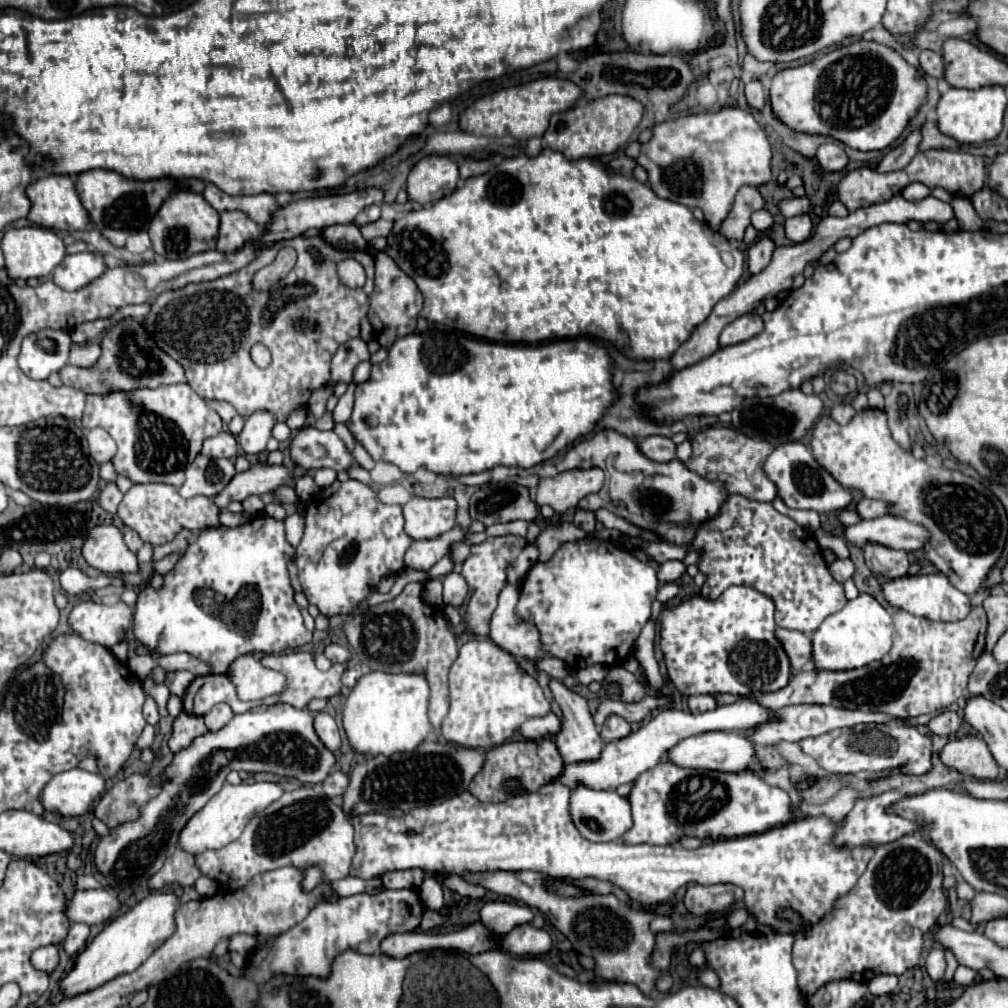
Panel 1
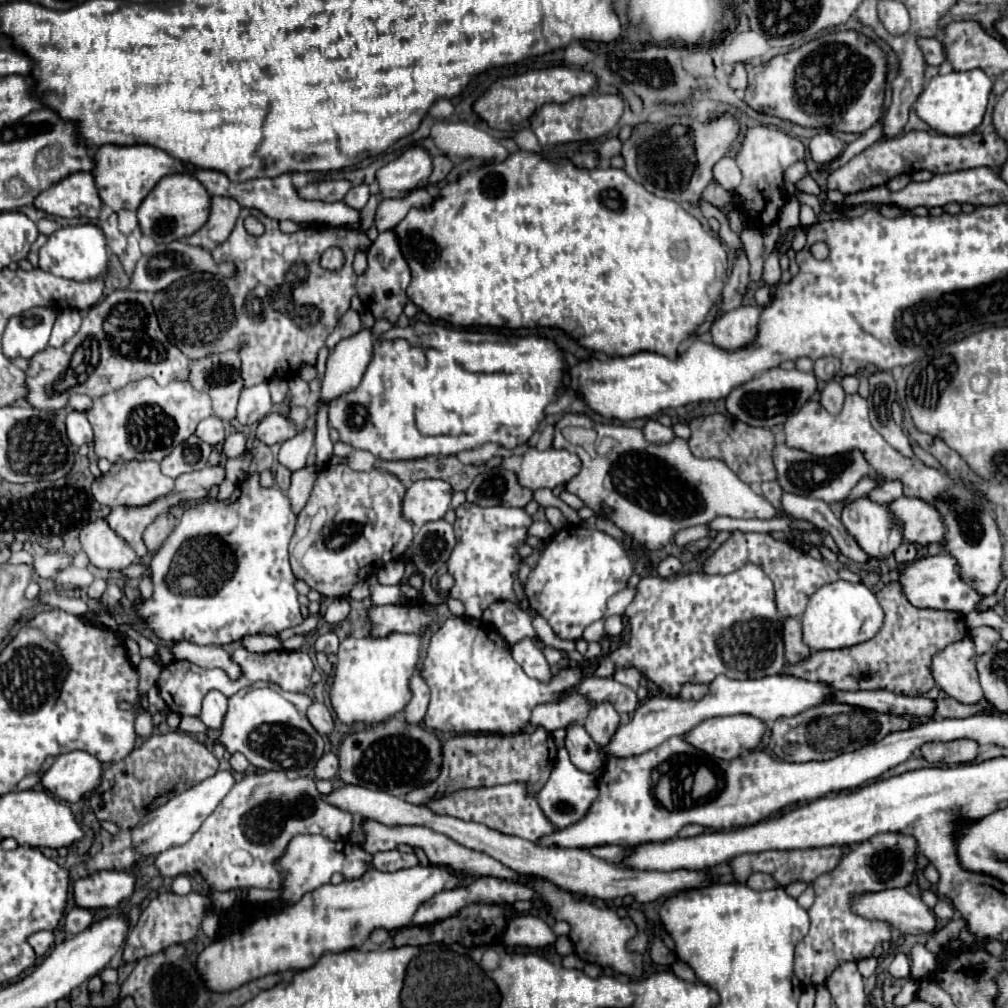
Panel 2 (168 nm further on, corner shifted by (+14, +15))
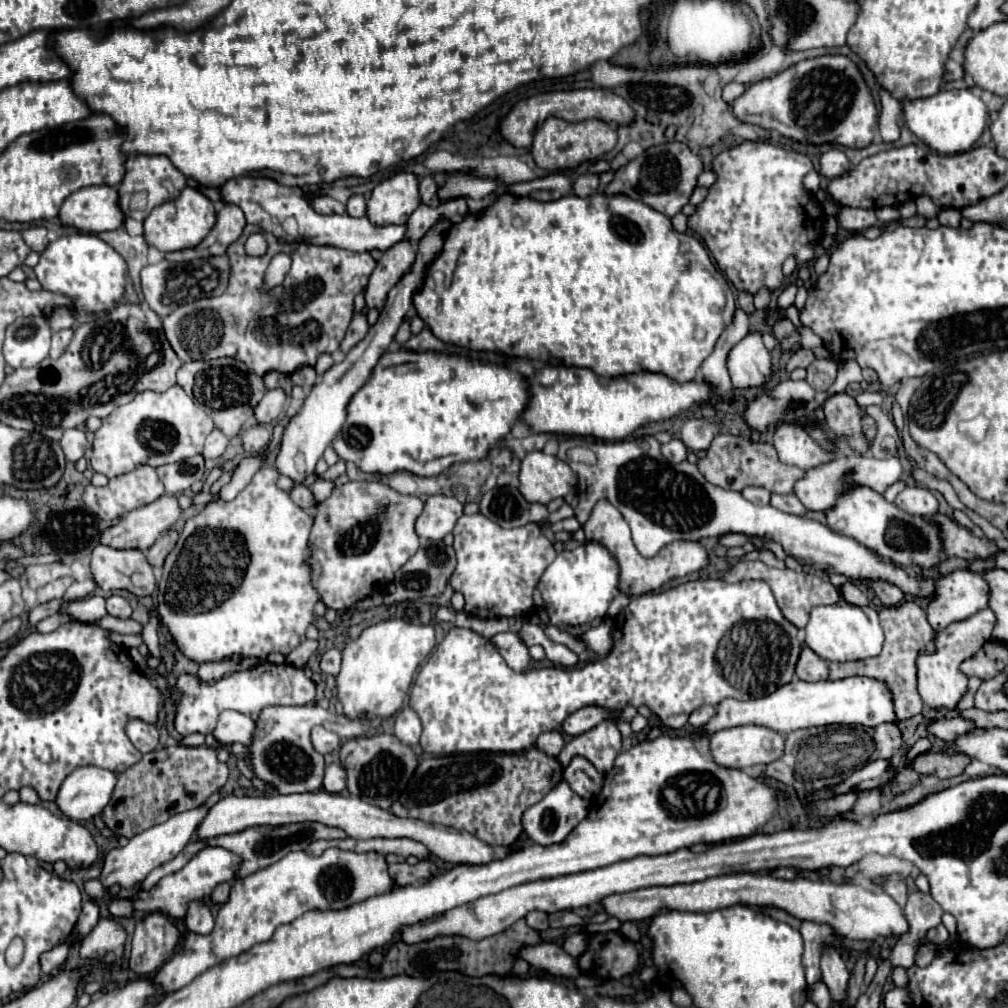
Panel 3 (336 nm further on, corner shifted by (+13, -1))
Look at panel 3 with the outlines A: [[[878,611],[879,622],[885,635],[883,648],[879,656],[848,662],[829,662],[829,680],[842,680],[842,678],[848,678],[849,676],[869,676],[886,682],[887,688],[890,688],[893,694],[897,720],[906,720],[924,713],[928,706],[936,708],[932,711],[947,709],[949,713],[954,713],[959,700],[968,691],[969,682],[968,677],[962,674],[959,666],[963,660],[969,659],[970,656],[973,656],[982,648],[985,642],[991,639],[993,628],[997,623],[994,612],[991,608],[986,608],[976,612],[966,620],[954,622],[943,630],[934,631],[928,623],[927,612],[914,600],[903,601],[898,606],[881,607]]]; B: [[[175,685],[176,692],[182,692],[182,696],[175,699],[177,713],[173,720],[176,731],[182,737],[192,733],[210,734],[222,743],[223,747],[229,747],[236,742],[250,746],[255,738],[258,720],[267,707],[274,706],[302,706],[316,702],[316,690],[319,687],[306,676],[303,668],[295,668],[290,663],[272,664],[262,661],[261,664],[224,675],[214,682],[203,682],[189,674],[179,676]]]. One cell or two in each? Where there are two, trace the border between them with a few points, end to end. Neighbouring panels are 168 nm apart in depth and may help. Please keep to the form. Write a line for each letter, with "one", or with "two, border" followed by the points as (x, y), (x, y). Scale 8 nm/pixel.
A: two, border (935, 631), (932, 634), (933, 650), (921, 652), (915, 660), (916, 688), (924, 708)
B: two, border (257, 721), (240, 711), (225, 709), (218, 716), (215, 727), (212, 730), (213, 732)

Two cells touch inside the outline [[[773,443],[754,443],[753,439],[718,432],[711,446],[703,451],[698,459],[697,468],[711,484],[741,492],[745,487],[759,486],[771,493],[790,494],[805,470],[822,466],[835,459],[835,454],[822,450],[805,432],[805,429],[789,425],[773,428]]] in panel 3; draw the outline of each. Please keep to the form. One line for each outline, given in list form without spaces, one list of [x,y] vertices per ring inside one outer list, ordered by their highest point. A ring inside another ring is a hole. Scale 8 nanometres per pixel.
[[[793,424],[773,428],[773,437],[774,449],[784,464],[809,470],[835,459],[835,454],[822,450],[805,429]]]
[[[718,432],[711,446],[703,451],[698,459],[697,468],[711,484],[741,492],[745,487],[759,486],[771,493],[790,494],[798,480],[805,475],[805,470],[782,463],[773,443],[754,443],[753,439],[733,436],[730,433]]]

